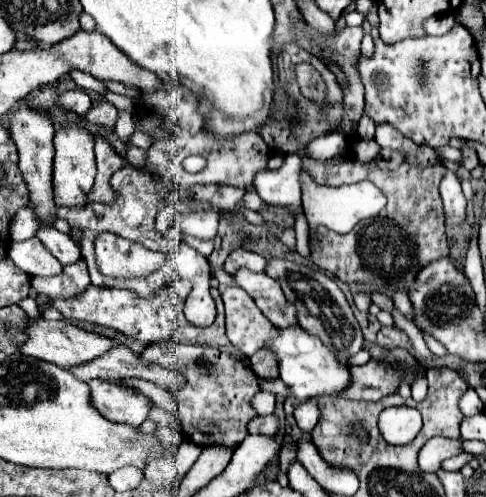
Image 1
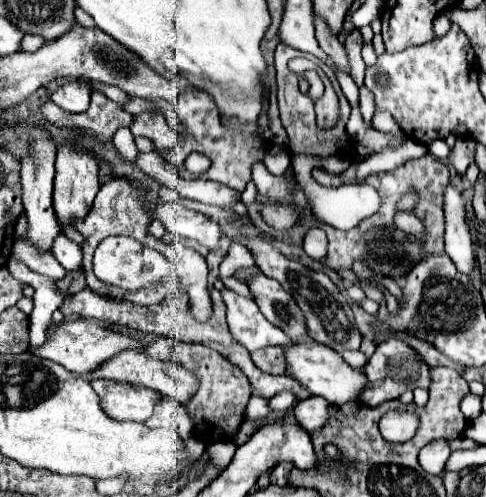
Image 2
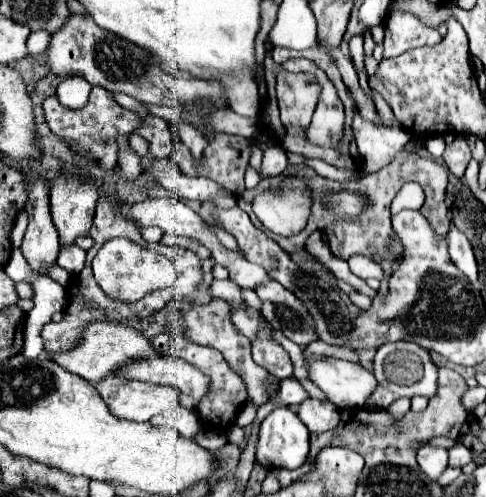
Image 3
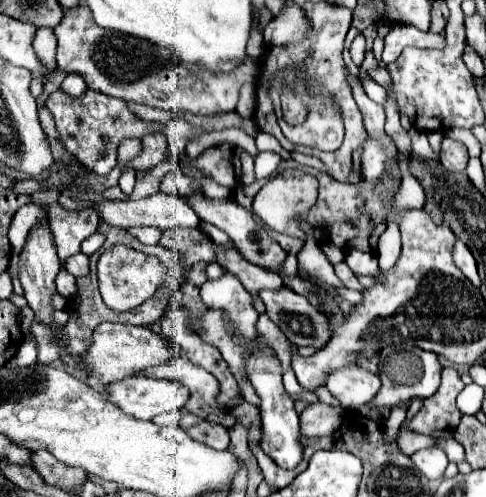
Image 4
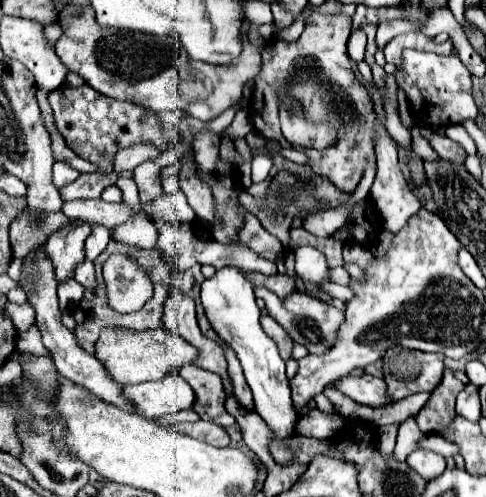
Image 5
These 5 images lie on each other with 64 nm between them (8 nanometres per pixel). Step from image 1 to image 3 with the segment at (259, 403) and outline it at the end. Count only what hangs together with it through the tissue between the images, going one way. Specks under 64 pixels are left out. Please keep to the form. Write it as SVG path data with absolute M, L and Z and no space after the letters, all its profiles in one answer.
M248 400L248 404L244 404L240 416L236 418L236 424L242 426L242 428L246 428L246 426L250 426L254 422L256 414L258 414L258 404L254 404L252 400Z

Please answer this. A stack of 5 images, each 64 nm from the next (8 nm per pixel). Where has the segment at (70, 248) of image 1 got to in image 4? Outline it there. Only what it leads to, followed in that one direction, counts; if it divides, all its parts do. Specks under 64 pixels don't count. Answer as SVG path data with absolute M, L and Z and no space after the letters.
M78 252L78 254L70 256L68 260L64 260L64 270L68 270L76 278L86 276L88 274L88 256L84 252Z

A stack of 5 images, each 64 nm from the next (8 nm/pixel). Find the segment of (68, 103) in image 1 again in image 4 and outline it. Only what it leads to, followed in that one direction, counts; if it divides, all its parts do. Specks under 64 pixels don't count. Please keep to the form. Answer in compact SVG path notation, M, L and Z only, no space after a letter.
M68 74L68 76L64 78L60 90L62 90L64 94L68 94L70 98L74 98L74 96L80 98L88 88L86 88L86 82L82 80L82 76L78 76L78 74Z

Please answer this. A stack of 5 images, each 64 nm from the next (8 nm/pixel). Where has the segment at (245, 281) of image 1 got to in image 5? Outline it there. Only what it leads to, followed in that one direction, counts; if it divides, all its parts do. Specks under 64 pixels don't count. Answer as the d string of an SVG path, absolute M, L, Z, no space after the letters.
M256 288L254 294L256 294L256 298L264 300L268 314L286 330L286 334L292 340L306 346L310 354L326 352L334 344L336 330L344 322L344 312L342 310L338 310L338 308L334 308L334 306L322 302L322 300L310 298L308 294L300 294L300 292L294 292L286 298L278 298L274 292L270 292L266 288Z

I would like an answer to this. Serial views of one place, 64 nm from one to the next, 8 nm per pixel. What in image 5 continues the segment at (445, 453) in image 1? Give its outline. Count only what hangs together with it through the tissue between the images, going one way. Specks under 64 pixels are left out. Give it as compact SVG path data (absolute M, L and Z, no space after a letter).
M416 450L412 452L406 462L410 464L410 468L414 468L420 476L424 476L424 480L434 480L436 476L440 476L446 470L446 458L438 452L432 450Z

